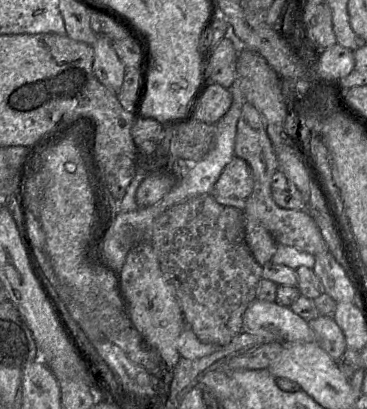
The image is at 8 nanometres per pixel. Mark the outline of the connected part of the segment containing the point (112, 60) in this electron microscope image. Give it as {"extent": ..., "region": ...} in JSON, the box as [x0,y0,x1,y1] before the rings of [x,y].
{"extent":[91,37,125,92],"region":[[[97,37],[91,45],[94,50],[92,71],[101,84],[118,92],[124,77],[125,65],[112,47],[112,41]]]}

